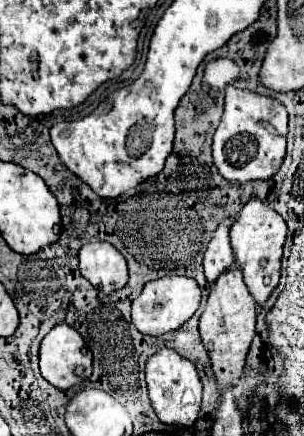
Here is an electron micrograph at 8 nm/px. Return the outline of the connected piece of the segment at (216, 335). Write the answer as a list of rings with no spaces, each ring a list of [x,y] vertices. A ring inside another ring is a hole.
[[[232,266],[226,272],[222,272],[218,280],[214,280],[206,308],[200,316],[200,336],[204,348],[212,358],[212,370],[216,374],[220,390],[238,384],[254,334],[256,334],[256,300],[250,296],[242,280],[242,268]]]

